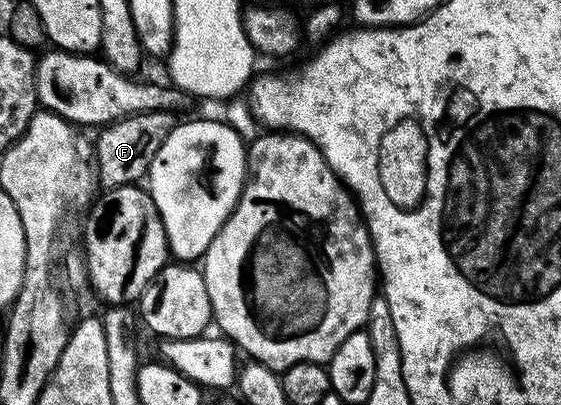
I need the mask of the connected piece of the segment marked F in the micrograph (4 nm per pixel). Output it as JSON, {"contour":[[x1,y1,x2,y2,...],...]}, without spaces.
{"contour":[[168,111,154,113,135,113,114,121,99,130,94,141,94,168,101,178,108,177,108,185,135,185,141,179,147,178,148,168,158,155,158,147,170,135,174,124,173,114]]}

